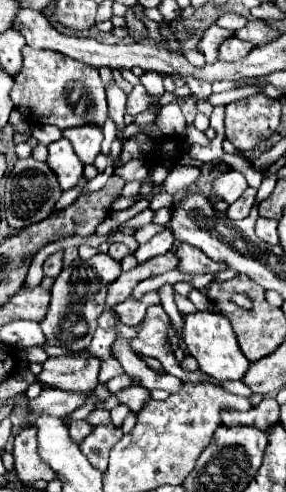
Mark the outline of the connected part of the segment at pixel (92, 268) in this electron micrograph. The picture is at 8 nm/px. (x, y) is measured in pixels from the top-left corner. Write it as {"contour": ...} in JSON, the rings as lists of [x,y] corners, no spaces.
{"contour":[[[98,253],[86,261],[76,259],[68,267],[64,267],[52,285],[52,301],[48,305],[46,317],[40,321],[40,327],[46,335],[46,343],[66,347],[68,351],[80,351],[88,347],[98,327],[96,319],[104,309],[102,303],[108,285],[114,279],[118,279],[118,275],[120,275],[120,263],[104,253]]]}

